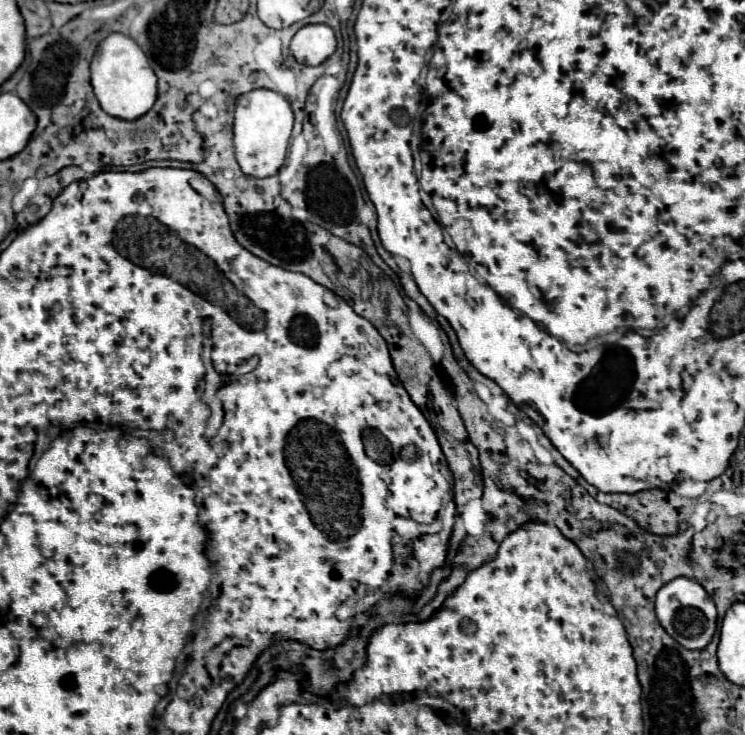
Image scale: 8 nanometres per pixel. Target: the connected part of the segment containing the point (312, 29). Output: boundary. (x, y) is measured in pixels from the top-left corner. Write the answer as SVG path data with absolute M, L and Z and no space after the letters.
M304 25L292 37L290 51L302 65L320 65L336 51L336 35L328 25Z

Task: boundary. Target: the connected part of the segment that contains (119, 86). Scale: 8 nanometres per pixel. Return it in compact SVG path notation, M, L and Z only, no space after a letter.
M122 33L108 35L94 53L90 73L92 73L92 87L100 101L100 107L112 117L128 121L138 119L146 115L158 99L156 75L148 65L144 51L128 35Z

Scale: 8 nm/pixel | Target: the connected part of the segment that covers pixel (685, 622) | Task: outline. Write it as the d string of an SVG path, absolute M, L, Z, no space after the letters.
M678 577L666 583L656 595L656 615L664 631L686 649L704 649L716 633L716 605L704 587L688 577Z

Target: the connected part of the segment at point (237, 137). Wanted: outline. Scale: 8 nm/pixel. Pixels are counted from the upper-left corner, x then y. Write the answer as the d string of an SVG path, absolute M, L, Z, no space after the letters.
M254 89L244 93L236 101L236 119L234 119L234 149L240 169L250 177L270 177L276 175L284 165L288 141L292 135L292 107L290 103L268 89Z

